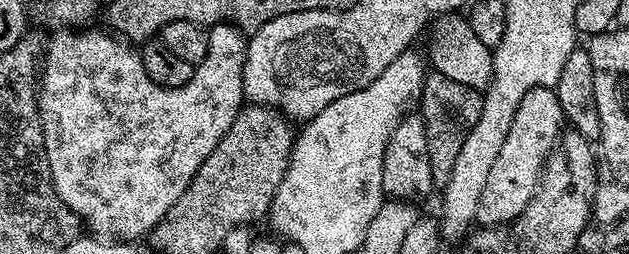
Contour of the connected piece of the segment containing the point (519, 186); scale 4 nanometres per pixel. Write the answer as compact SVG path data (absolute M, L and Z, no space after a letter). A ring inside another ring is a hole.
M544 87L528 91L528 95L524 95L524 99L520 101L520 107L516 107L516 119L512 119L512 128L500 146L500 155L496 155L488 183L484 183L484 192L480 194L476 218L479 226L506 227L502 225L509 226L516 222L539 188L542 172L563 133L564 118L557 92L553 88Z

